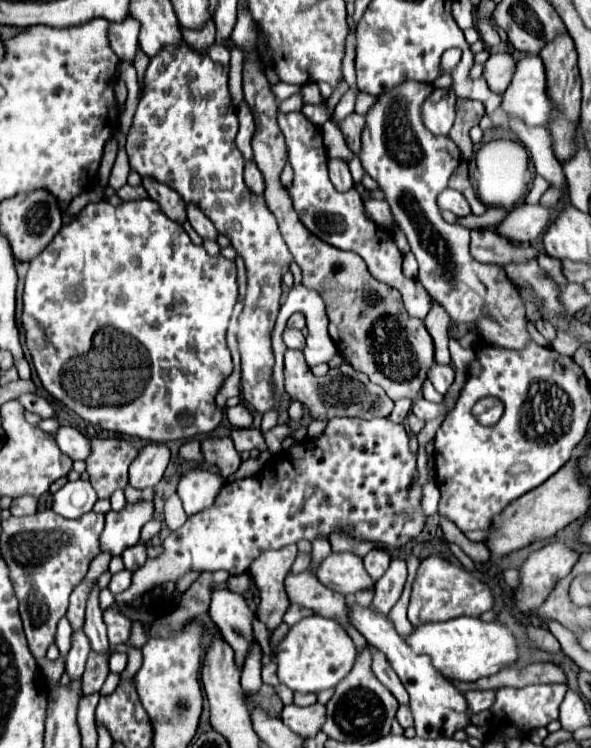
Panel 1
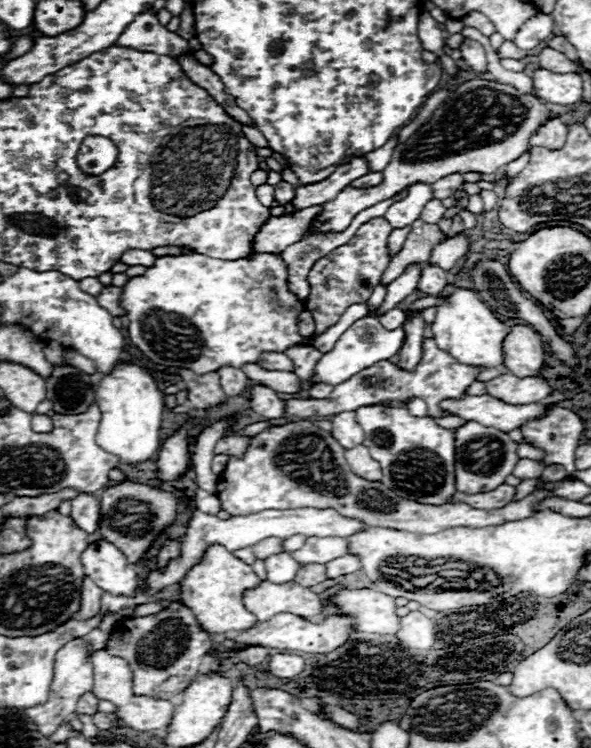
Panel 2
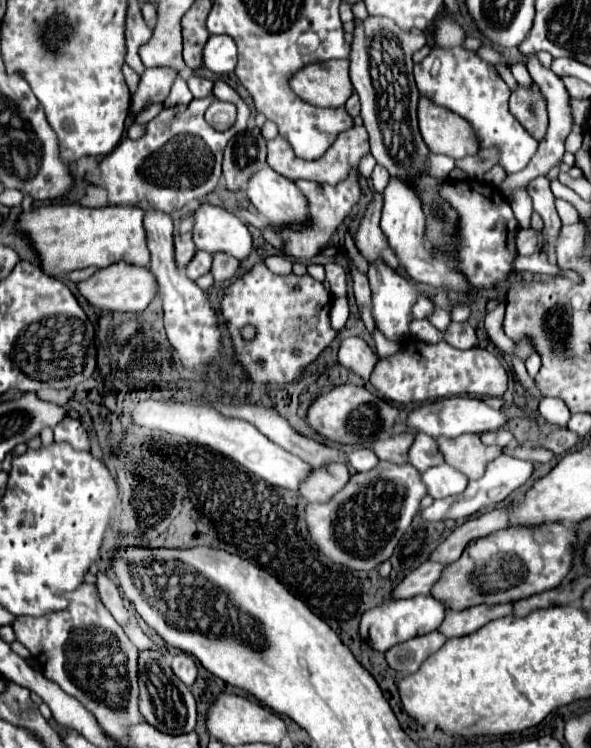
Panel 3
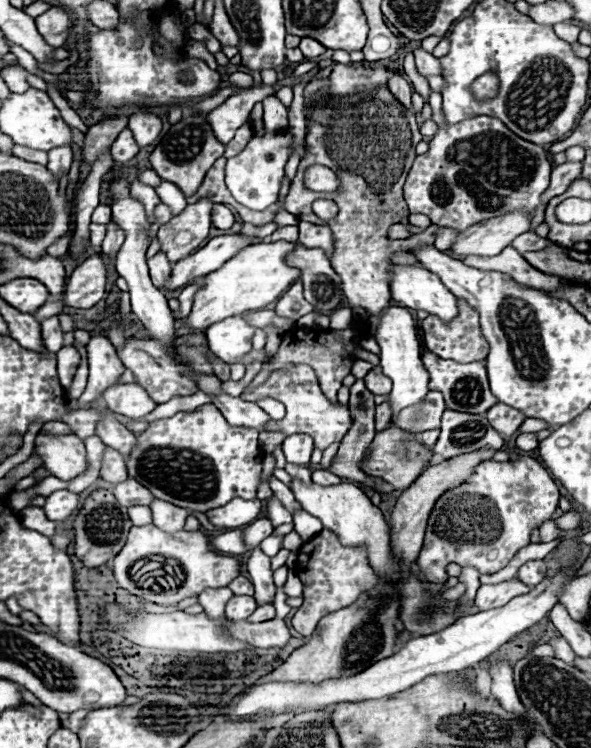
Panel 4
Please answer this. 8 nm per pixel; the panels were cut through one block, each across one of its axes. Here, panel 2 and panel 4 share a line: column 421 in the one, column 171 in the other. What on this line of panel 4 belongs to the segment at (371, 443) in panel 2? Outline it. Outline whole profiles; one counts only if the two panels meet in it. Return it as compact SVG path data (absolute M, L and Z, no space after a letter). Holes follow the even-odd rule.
M204 404L194 412L178 412L172 418L160 418L148 424L144 432L138 434L136 448L130 452L126 460L128 478L146 486L154 498L172 502L180 508L208 512L212 508L220 508L228 504L232 498L242 496L244 500L256 498L256 490L260 486L262 464L256 464L260 454L258 430L254 428L234 428L226 422L222 412L214 404Z

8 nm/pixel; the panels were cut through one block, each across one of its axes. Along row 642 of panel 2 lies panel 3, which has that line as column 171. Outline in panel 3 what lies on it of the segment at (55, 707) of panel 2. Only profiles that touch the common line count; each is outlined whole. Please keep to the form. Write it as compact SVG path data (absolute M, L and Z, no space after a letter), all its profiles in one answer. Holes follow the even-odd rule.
M146 68L138 90L132 94L132 112L138 114L146 102L164 102L170 94L176 74L178 72L174 72L174 68Z

